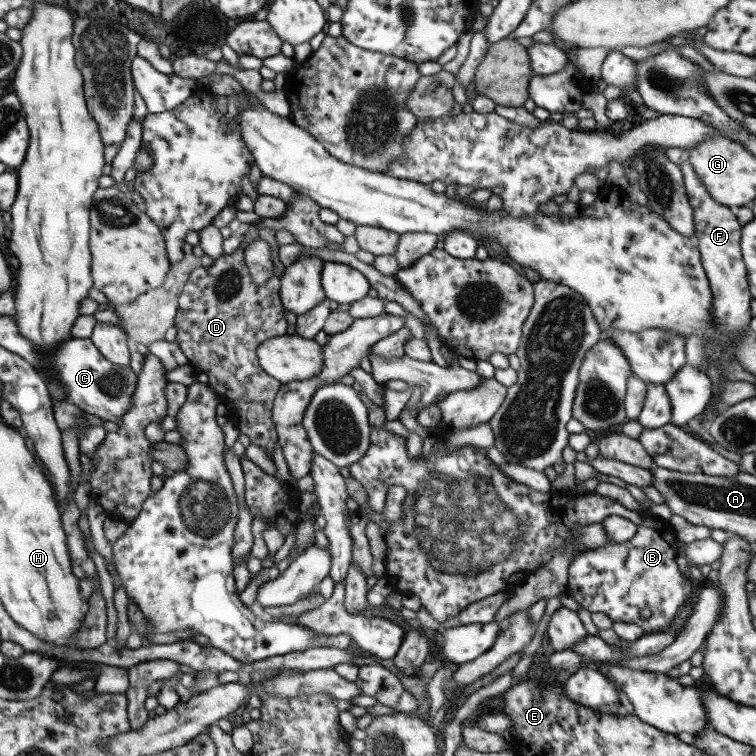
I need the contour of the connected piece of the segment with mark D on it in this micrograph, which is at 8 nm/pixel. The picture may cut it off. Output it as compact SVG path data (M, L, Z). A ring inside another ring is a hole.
M267 230L267 240L265 242L269 244L271 256L275 256L273 258L275 274L271 275L271 278L263 284L256 285L251 280L248 268L244 263L244 250L247 242L242 242L242 240L231 254L222 254L213 260L211 265L207 267L199 266L189 273L178 296L178 307L174 315L174 326L176 328L174 342L179 345L188 360L188 364L214 392L217 403L221 402L229 408L231 419L239 432L248 436L250 444L256 444L264 448L272 460L272 448L277 443L278 438L270 412L275 393L282 384L276 381L275 378L271 378L259 366L256 350L267 339L285 334L287 324L284 319L285 310L278 295L278 278L285 266L278 261L276 252L279 244L273 238L272 230Z

